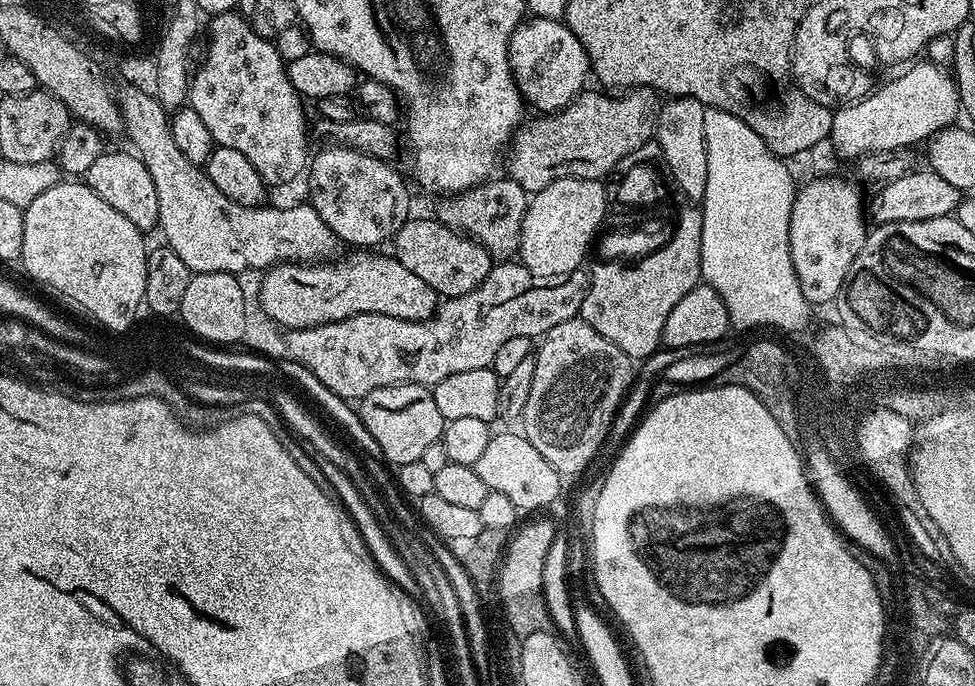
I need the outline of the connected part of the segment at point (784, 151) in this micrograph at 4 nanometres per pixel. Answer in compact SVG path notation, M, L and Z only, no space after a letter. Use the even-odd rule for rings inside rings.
M789 86L773 104L756 104L753 108L739 109L738 114L766 142L766 146L775 156L789 158L799 152L808 152L820 143L827 141L832 134L833 109L822 106L822 102L814 102L814 98L806 98L800 89Z

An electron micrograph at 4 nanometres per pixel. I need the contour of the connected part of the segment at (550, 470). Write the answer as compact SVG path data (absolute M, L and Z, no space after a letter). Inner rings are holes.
M497 431L492 435L486 451L474 466L475 472L487 491L506 494L506 498L510 498L518 510L524 511L525 508L532 512L535 508L554 503L560 496L561 473L556 472L554 466L550 466L550 462L546 462L546 458L542 458L542 454L538 454L538 450L534 450L532 443L519 431Z

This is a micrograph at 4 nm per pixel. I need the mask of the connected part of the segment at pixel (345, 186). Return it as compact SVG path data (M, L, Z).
M337 144L329 145L328 147L322 151L320 151L317 155L316 153L313 155L311 162L308 166L308 171L306 177L308 176L308 192L310 197L308 197L308 202L312 205L316 211L318 211L318 216L322 218L324 222L326 222L326 226L329 226L330 230L334 231L337 239L341 243L348 243L356 248L376 248L378 244L388 240L391 241L398 229L401 228L402 225L410 218L410 196L408 194L407 188L404 186L404 182L401 176L392 168L392 164L387 161L380 160L376 156L371 156L365 152L354 152L352 149L342 147Z

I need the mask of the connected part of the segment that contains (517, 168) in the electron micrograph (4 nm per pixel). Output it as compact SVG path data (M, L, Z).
M634 88L627 94L599 91L584 90L563 111L540 114L537 120L521 123L506 149L507 179L518 182L529 194L567 176L603 181L607 172L615 173L626 154L645 147L647 140L653 139L662 103L656 89Z

